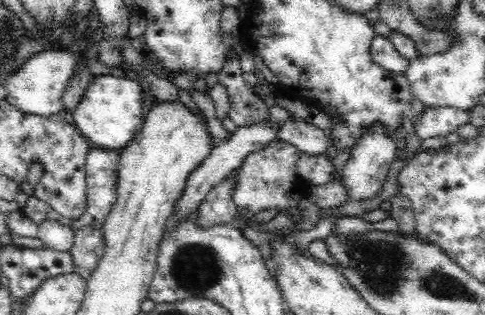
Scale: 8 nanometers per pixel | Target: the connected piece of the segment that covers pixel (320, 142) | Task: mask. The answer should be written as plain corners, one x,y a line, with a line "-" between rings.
289,114
289,118
281,126
278,140
295,145
300,152
308,153
313,158
324,154
331,141
320,127
307,123
295,114

